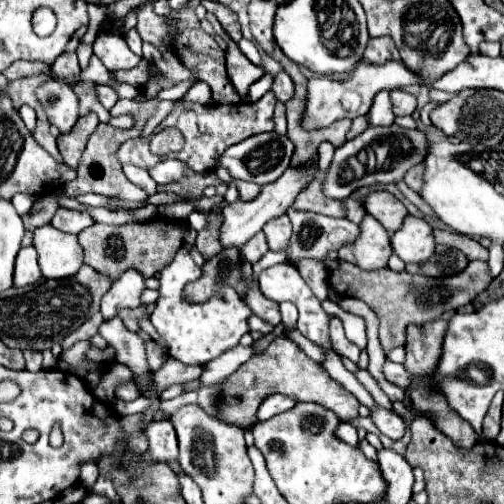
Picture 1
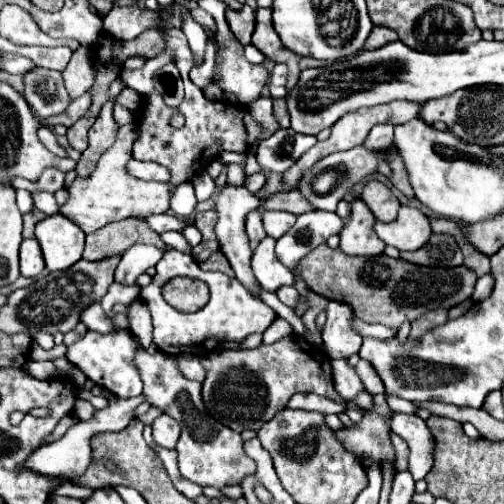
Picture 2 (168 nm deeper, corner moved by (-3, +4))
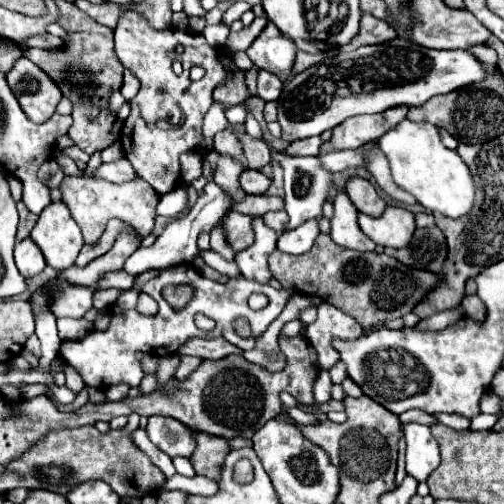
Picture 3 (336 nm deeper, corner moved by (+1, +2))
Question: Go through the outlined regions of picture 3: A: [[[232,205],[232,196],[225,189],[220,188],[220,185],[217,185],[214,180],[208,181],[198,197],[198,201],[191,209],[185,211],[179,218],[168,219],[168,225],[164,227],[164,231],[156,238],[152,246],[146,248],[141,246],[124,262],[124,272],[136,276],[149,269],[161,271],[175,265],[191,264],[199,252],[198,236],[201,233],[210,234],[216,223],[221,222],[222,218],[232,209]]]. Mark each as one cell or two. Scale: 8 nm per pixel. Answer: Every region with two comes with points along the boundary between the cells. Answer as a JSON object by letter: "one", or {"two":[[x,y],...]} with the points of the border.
{"A":"one"}

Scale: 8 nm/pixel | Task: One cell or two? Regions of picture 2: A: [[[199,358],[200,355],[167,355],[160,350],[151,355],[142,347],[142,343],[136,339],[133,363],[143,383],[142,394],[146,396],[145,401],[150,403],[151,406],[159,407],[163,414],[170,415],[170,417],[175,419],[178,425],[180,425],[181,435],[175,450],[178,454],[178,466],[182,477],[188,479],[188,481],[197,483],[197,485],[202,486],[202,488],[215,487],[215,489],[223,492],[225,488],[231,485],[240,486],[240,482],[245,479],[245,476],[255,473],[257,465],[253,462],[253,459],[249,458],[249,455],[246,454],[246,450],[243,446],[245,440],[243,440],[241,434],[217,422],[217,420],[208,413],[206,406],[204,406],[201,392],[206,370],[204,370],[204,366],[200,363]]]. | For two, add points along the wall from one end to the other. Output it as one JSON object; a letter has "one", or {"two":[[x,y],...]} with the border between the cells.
{"A":{"two":[[177,356],[177,368],[187,378],[196,380],[201,384]]}}

